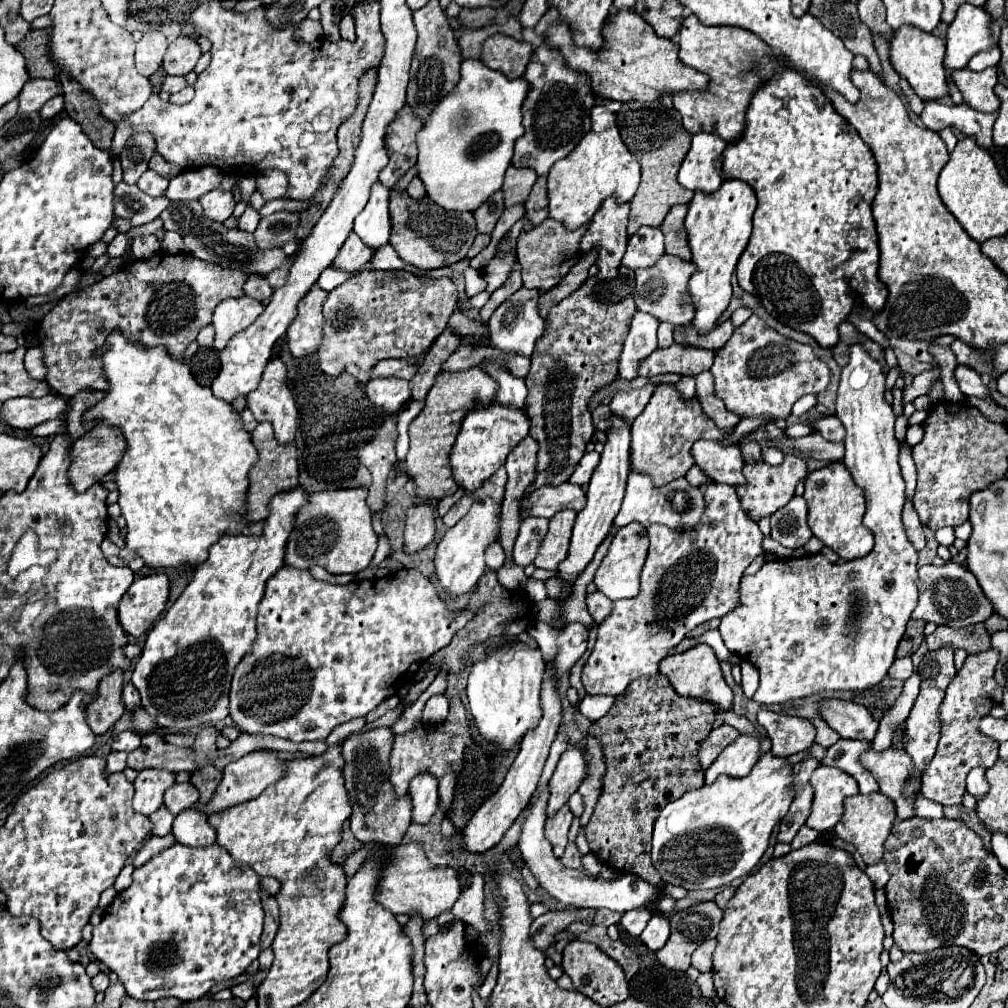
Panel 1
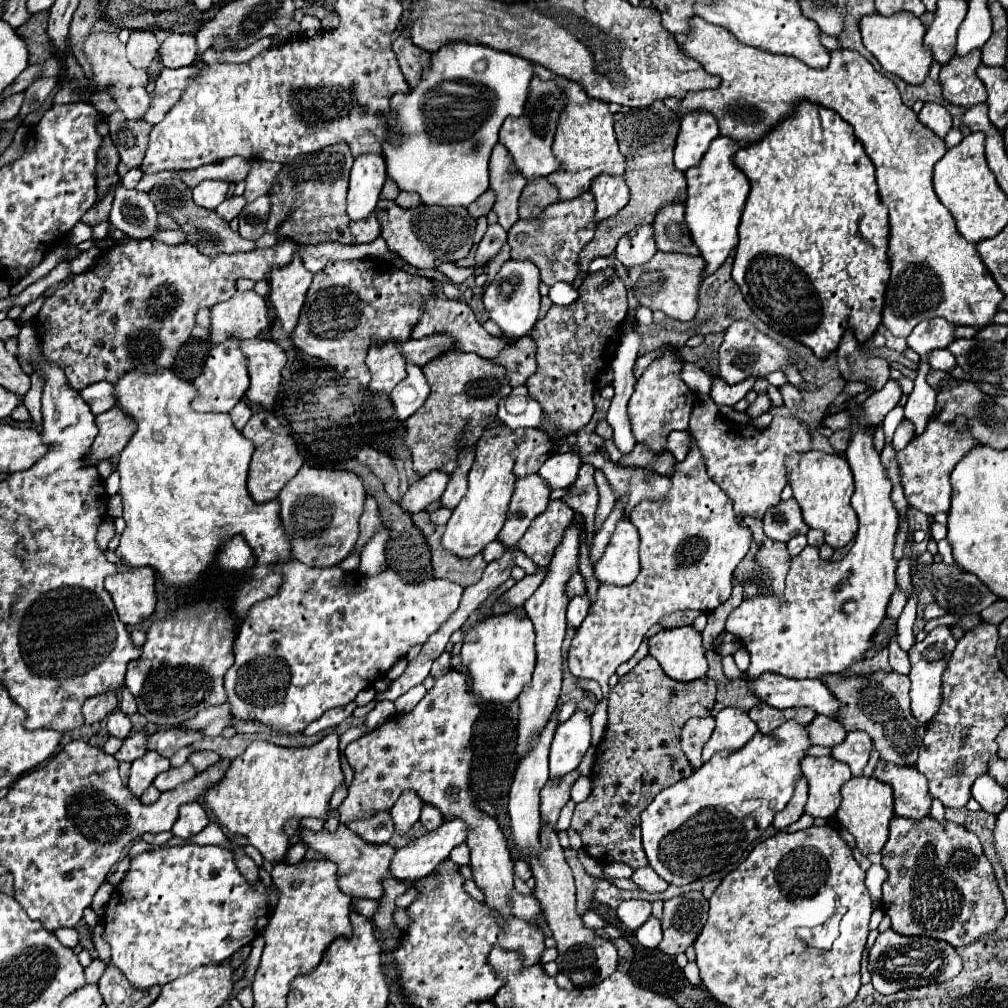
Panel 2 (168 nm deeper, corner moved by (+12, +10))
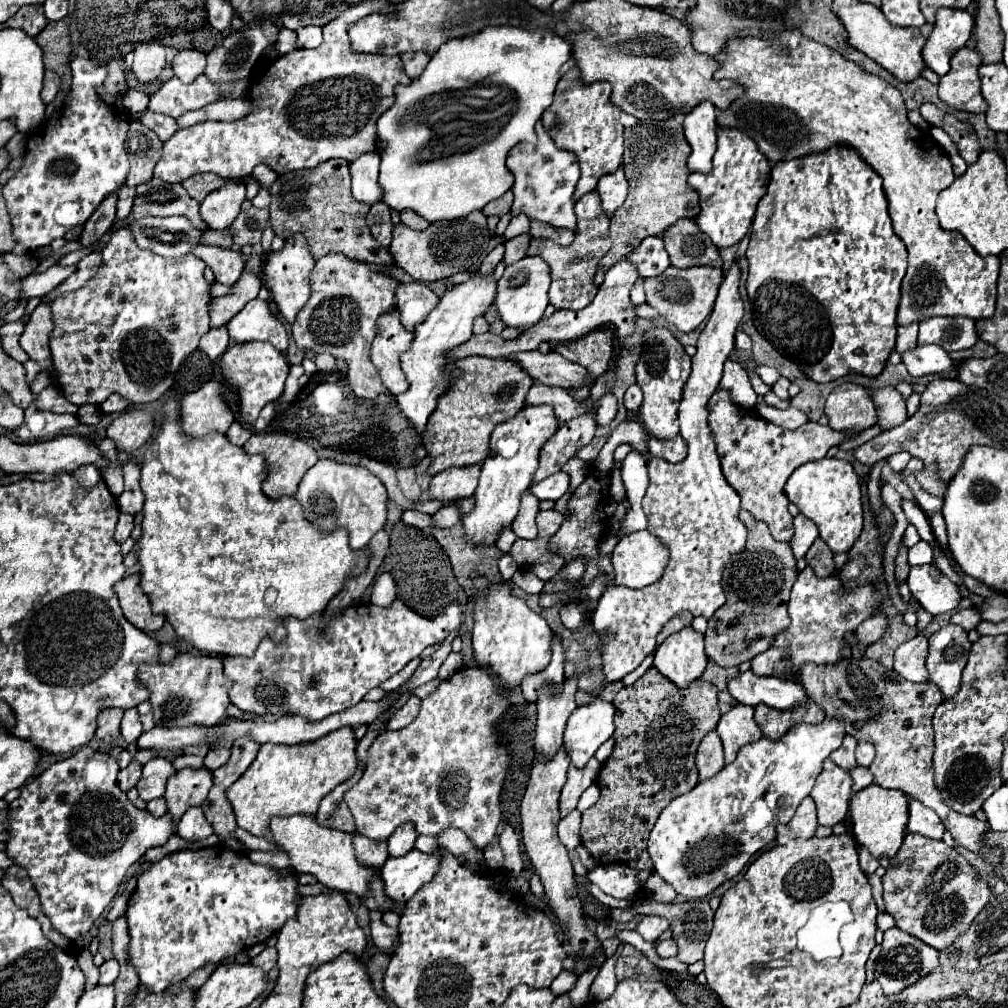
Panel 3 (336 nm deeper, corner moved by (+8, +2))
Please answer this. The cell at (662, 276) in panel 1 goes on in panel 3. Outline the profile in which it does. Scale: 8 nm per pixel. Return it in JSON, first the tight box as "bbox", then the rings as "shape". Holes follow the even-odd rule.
{"bbox":[646,266,724,332],"shape":[[[670,266],[664,270],[664,274],[656,278],[646,278],[646,302],[656,308],[658,314],[664,316],[670,324],[674,324],[680,332],[692,332],[710,316],[722,278],[724,272],[712,266],[694,266],[686,270]]]}

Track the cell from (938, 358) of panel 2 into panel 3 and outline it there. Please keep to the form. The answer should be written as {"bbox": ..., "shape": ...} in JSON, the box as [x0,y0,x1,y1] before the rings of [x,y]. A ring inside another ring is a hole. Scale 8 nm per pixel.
{"bbox":[902,344,952,376],"shape":[[[918,344],[914,352],[904,352],[902,362],[906,364],[908,372],[912,376],[924,376],[924,374],[938,374],[938,372],[948,372],[952,368],[952,360],[948,352],[936,346],[928,344]]]}

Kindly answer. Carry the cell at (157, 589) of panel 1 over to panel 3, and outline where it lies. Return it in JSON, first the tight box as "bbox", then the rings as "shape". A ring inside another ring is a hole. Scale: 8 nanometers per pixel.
{"bbox":[114,574,166,632],"shape":[[[130,574],[114,584],[114,592],[118,594],[122,612],[130,624],[140,628],[142,632],[156,632],[164,626],[166,618],[160,614],[152,614],[150,600],[140,588],[140,574]]]}

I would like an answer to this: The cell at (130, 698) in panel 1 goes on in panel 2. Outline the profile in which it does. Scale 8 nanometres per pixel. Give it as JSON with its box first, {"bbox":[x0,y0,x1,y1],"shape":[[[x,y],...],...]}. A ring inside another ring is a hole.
{"bbox":[120,686,136,714],"shape":[[[126,686],[120,690],[120,708],[122,708],[124,714],[134,714],[136,712],[136,700],[134,700],[132,692],[128,692]]]}

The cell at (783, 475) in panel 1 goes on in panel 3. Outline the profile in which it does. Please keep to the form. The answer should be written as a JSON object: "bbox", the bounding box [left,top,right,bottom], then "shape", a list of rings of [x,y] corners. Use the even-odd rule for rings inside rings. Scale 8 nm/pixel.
{"bbox":[708,390,850,542],"shape":[[[716,390],[710,398],[708,410],[710,428],[714,432],[716,450],[722,462],[722,472],[728,484],[742,498],[742,508],[748,510],[756,520],[766,522],[776,540],[790,542],[794,526],[788,512],[790,502],[782,492],[788,476],[796,466],[824,458],[832,446],[838,446],[850,436],[844,432],[834,432],[830,426],[822,426],[816,422],[808,422],[798,430],[784,430],[758,416],[756,410],[734,404],[728,390]]]}

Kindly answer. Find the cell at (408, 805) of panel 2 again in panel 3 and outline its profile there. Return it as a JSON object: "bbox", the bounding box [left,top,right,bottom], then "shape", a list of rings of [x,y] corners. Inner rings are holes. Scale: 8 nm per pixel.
{"bbox":[388,824,418,858],"shape":[[[402,824],[402,826],[396,828],[396,832],[388,838],[390,856],[398,858],[398,856],[408,854],[408,852],[414,848],[414,840],[416,840],[418,834],[416,834],[412,828],[414,828],[412,824]]]}

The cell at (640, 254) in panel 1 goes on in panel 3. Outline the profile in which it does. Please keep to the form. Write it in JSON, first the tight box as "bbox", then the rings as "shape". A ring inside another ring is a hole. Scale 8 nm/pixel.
{"bbox":[628,236,670,278],"shape":[[[658,236],[642,240],[642,244],[628,258],[636,264],[640,276],[644,276],[644,278],[658,276],[670,266],[668,252],[662,244],[662,238],[658,238]]]}

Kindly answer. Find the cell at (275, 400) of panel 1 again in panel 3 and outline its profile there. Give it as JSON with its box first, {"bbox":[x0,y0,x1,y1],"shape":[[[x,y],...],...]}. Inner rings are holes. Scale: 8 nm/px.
{"bbox":[220,342,288,424],"shape":[[[252,342],[252,344],[234,344],[220,358],[222,376],[226,380],[226,388],[238,392],[238,414],[246,424],[254,424],[260,410],[282,396],[284,382],[288,378],[288,362],[282,352],[272,348],[272,344]]]}

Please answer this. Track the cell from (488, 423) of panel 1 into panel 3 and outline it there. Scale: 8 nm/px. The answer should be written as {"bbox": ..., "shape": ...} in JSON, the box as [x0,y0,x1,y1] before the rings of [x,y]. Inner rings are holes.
{"bbox":[432,504,462,528],"shape":[[[448,504],[448,506],[440,508],[440,510],[432,516],[432,522],[434,522],[436,528],[450,528],[450,526],[454,526],[456,522],[460,522],[460,518],[462,518],[460,510],[458,510],[456,506]]]}

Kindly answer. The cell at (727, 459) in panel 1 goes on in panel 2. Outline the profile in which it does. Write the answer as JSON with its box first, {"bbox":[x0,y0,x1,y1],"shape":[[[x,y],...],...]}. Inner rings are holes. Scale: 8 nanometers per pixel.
{"bbox":[666,432,692,462],"shape":[[[672,432],[668,436],[666,448],[676,456],[678,462],[682,462],[686,458],[686,454],[690,452],[690,444],[692,444],[692,438],[688,432]]]}

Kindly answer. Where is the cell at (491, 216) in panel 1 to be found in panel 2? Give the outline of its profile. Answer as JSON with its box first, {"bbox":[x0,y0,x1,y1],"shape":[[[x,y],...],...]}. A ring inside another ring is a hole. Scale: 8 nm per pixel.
{"bbox":[468,190,494,218],"shape":[[[488,190],[488,192],[484,192],[484,196],[480,196],[478,200],[474,200],[474,202],[468,206],[468,212],[470,212],[474,218],[480,218],[480,216],[486,216],[486,214],[492,210],[492,204],[494,204],[494,192]]]}

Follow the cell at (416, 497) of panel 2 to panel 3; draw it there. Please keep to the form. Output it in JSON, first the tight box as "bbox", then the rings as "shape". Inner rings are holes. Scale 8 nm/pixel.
{"bbox":[428,464,482,502],"shape":[[[472,464],[468,468],[446,468],[432,478],[428,492],[432,494],[432,498],[444,502],[470,498],[476,492],[480,468],[482,464]]]}

